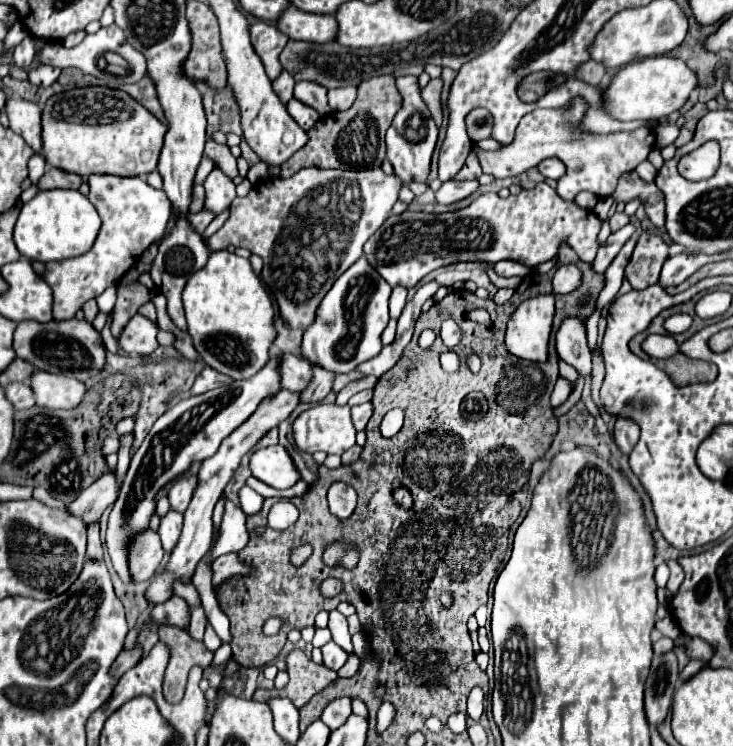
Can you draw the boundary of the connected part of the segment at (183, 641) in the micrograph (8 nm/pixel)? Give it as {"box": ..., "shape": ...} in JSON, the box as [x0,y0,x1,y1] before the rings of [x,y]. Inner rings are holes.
{"box":[159,624,213,704],"shape":[[[159,624],[159,638],[165,640],[173,648],[171,660],[169,660],[169,666],[165,672],[163,694],[165,694],[167,702],[177,704],[183,698],[189,670],[195,664],[207,668],[213,660],[213,652],[207,650],[203,642],[191,638],[191,634],[187,630],[179,630],[177,626]]]}

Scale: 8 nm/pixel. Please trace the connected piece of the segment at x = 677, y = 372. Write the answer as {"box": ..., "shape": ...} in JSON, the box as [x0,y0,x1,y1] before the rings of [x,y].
{"box":[651,354,717,386],"shape":[[[675,354],[669,360],[651,360],[655,366],[665,370],[673,384],[687,386],[687,384],[707,384],[717,378],[717,366],[709,362],[693,362],[685,354]]]}

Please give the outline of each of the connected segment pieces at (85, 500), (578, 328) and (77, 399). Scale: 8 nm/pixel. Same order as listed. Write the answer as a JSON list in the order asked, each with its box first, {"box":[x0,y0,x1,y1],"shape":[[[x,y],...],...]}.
[{"box":[69,474,117,526],"shape":[[[103,474],[97,482],[85,488],[85,492],[81,492],[75,502],[69,504],[69,514],[81,518],[85,526],[91,526],[93,522],[99,522],[103,510],[113,504],[117,490],[115,474]]]},{"box":[555,316,591,376],"shape":[[[567,316],[557,334],[555,334],[557,354],[571,366],[577,368],[579,374],[587,376],[591,372],[591,350],[585,334],[585,320],[579,316]]]},{"box":[31,370,87,410],"shape":[[[35,370],[35,374],[31,376],[31,388],[39,406],[55,410],[77,408],[87,392],[85,384],[79,380],[67,376],[53,376],[41,370]]]}]

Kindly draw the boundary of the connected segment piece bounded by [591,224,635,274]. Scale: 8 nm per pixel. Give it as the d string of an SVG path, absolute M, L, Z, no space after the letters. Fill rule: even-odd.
M627 224L627 226L623 226L621 230L613 232L613 234L607 238L607 242L599 246L597 256L595 256L595 260L591 262L591 268L593 268L597 274L603 274L603 272L607 270L607 266L613 262L613 258L617 256L617 252L621 250L621 246L633 236L633 232L635 232L635 228L633 228L631 224Z

